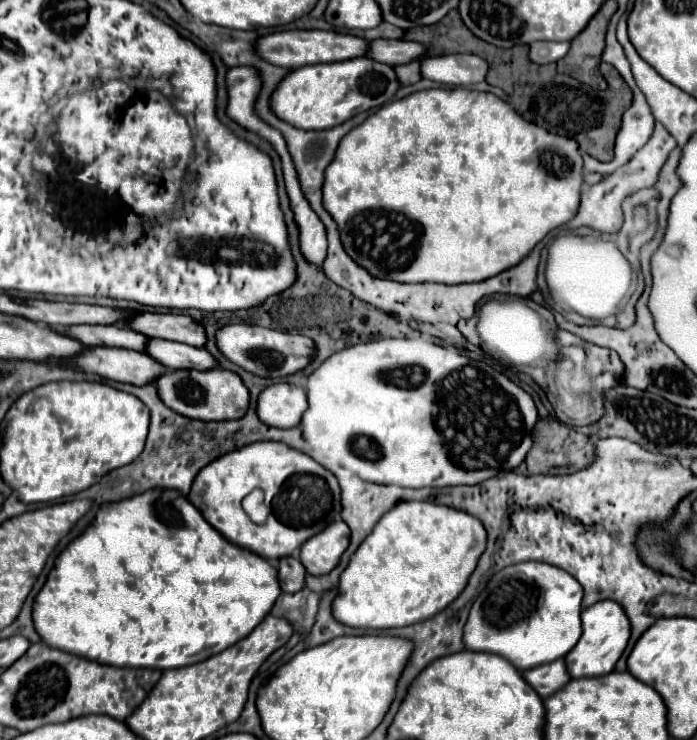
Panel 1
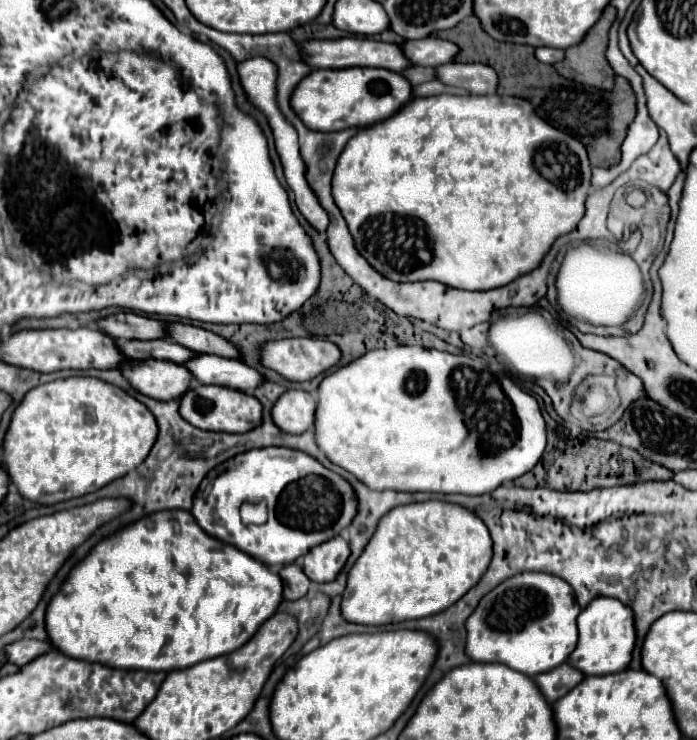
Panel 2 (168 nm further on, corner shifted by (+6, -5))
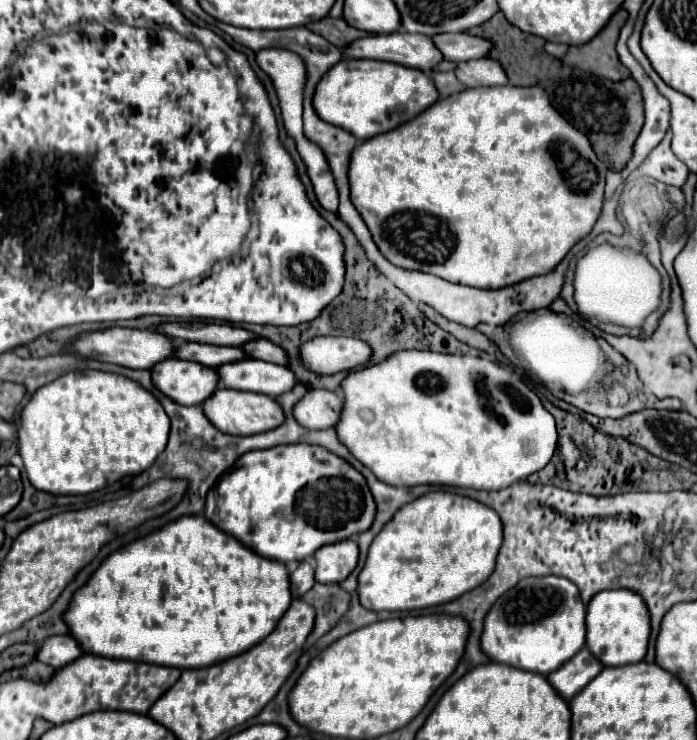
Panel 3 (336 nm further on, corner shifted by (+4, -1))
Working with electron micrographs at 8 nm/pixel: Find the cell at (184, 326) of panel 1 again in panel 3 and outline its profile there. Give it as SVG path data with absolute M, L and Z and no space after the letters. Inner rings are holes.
M266 338L252 340L252 342L244 344L242 350L244 350L250 358L258 358L258 360L264 360L264 362L288 366L288 354L286 354L286 350L280 348L278 344L270 342L270 340L266 340Z

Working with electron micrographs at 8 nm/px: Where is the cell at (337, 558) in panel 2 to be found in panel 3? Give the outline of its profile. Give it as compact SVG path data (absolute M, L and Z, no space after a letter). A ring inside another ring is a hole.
M354 540L322 546L316 552L316 580L322 584L340 584L358 564L358 546Z

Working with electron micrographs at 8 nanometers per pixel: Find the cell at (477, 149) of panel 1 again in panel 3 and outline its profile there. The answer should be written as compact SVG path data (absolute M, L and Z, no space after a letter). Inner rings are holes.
M504 84L494 88L466 88L458 94L438 100L434 106L430 106L410 122L398 126L396 130L360 142L352 152L348 178L354 206L370 228L374 242L392 264L406 270L428 272L448 282L494 290L512 286L512 282L522 282L524 278L532 278L536 274L548 274L548 270L554 270L576 242L590 234L592 226L600 218L604 202L606 166L598 160L590 140L582 132L578 132L556 108L550 106L550 98L542 86L522 88Z

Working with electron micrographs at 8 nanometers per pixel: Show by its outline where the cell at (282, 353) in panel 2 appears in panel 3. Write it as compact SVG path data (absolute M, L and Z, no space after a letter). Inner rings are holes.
M318 336L302 344L302 360L308 370L316 374L336 374L342 370L354 370L366 366L372 356L372 348L348 336Z

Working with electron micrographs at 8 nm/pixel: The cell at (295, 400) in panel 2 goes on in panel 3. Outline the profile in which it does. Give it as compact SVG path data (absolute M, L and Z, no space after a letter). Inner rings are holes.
M308 390L308 394L296 404L296 420L310 430L334 428L342 414L342 398L330 390Z

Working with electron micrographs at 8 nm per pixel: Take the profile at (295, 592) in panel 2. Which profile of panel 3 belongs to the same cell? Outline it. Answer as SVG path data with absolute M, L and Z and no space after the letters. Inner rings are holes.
M300 562L298 568L290 574L290 582L292 582L292 596L302 598L316 584L314 566L310 562Z

